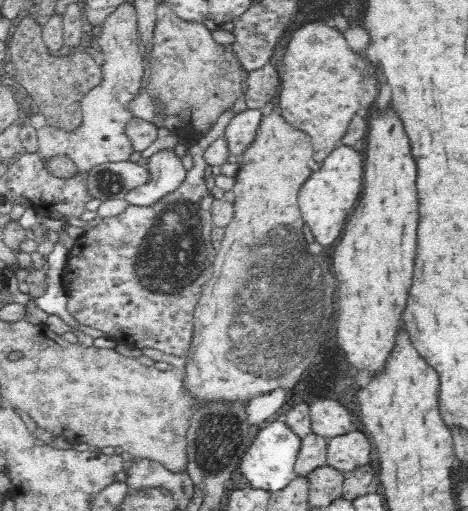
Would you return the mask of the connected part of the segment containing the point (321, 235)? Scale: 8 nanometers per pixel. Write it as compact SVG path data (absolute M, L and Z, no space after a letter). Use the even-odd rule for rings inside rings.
M338 146L328 158L326 162L320 166L316 166L312 177L304 184L298 194L298 202L300 204L300 212L306 220L306 224L312 228L316 240L324 246L332 244L334 240L338 240L346 218L350 214L350 210L357 208L358 201L363 194L363 175L365 174L364 154L354 150L352 146Z

